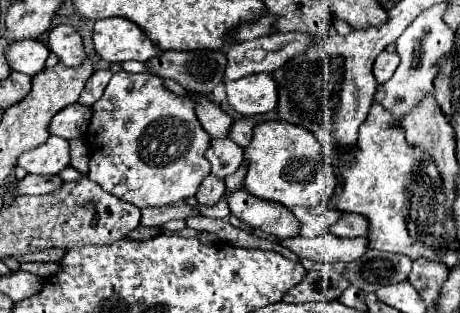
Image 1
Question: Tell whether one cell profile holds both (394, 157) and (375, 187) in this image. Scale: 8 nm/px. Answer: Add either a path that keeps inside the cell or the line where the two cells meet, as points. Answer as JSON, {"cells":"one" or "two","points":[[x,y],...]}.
{"cells":"one","points":[[383,173]]}

